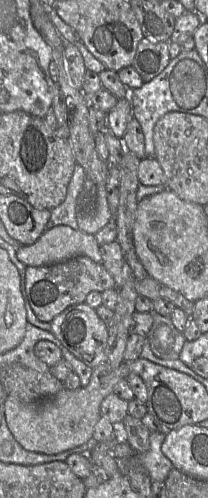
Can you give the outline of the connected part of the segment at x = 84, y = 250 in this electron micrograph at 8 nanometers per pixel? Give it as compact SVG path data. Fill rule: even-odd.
M59 225L44 231L41 237L30 246L20 246L17 258L26 266L48 266L67 261L76 256L86 256L96 263L102 263L99 244L94 235L70 226Z

